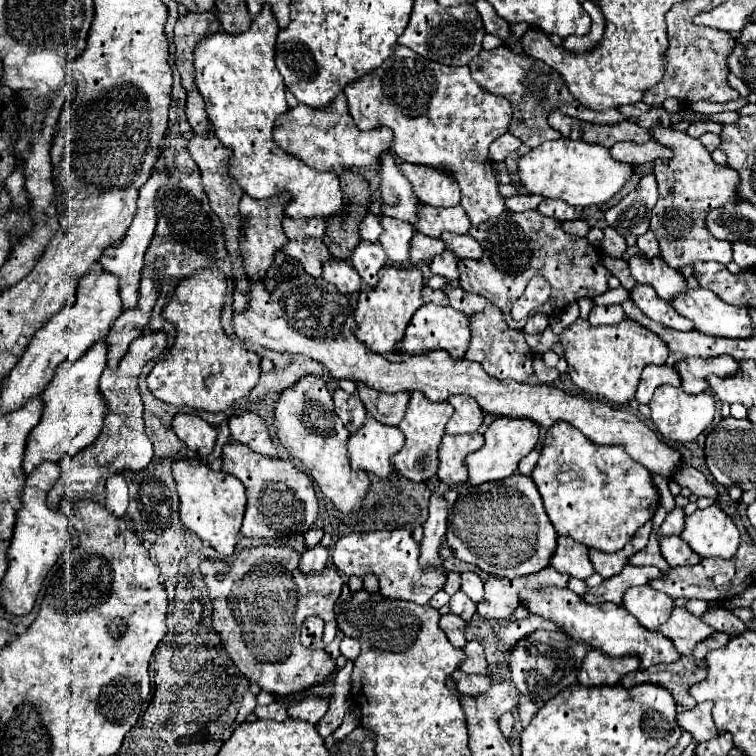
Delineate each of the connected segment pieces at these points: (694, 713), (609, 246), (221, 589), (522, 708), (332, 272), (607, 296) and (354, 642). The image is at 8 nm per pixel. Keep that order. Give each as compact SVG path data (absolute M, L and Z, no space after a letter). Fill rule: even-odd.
M698 703L694 709L682 711L676 715L678 725L684 731L688 731L696 743L704 743L718 737L718 729L714 727L710 709L712 709L712 703Z
M606 227L606 229L604 229L602 251L604 251L604 253L608 253L609 256L621 258L626 249L627 244L623 236L620 235L616 229Z
M260 545L244 549L236 561L222 561L222 559L204 559L200 565L202 579L208 589L208 597L214 605L212 613L212 627L220 635L220 641L224 649L228 651L234 665L240 669L240 673L250 681L260 685L264 691L276 695L276 697L294 697L300 691L310 689L312 685L318 685L326 675L336 671L336 659L328 655L324 649L308 649L300 643L300 625L306 617L318 615L324 619L324 637L322 643L330 643L336 635L336 623L334 623L334 605L340 597L340 591L344 587L344 579L336 569L326 567L324 571L316 573L314 577L304 577L298 571L300 553L290 549L288 545Z
M522 701L522 703L518 705L518 715L520 715L520 721L522 721L524 727L530 723L530 719L532 719L532 715L534 715L536 711L538 711L538 705L536 705L534 701Z
M334 259L334 261L326 263L326 267L322 271L322 279L328 283L334 283L338 287L338 291L342 291L344 295L352 295L362 289L362 279L348 261Z
M616 287L616 289L608 289L606 293L594 297L596 305L610 305L610 303L624 303L630 297L630 293L624 287Z
M344 637L340 643L348 643L348 647L340 647L340 651L342 651L342 655L344 657L348 657L348 659L356 659L358 657L358 653L360 653L360 647L358 647L358 639L354 639L354 637Z

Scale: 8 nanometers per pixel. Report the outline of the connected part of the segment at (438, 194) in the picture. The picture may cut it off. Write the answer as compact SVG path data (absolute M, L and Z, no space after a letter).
M410 163L402 165L402 173L412 183L420 203L434 207L456 207L460 203L460 187L446 173Z

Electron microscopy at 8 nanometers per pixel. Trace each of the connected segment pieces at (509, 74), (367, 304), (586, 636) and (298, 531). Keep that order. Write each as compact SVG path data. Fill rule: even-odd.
M506 45L502 47L496 47L492 51L486 51L482 49L478 53L478 57L474 57L470 61L470 71L472 71L472 77L474 81L496 93L496 95L502 95L510 101L512 105L512 123L508 127L510 133L514 133L522 143L526 143L528 147L538 147L542 145L544 141L548 139L558 139L558 131L552 129L548 125L548 115L556 109L560 109L562 113L566 115L572 115L572 117L578 117L582 121L592 121L592 123L618 123L614 121L616 113L618 111L604 111L604 113L596 113L596 111L590 111L586 107L582 107L572 95L570 91L566 89L564 81L560 79L560 75L548 67L546 63L540 63L538 59L530 57L530 55L514 55Z
M384 267L380 271L380 281L374 289L362 291L358 297L358 305L354 311L356 321L356 335L362 343L366 343L370 349L378 351L380 355L394 359L402 359L402 351L398 349L398 343L404 339L406 325L410 323L416 309L424 305L422 301L422 289L424 289L424 277L422 271L416 271L416 267L410 269L398 269L398 267Z
M552 587L552 589L542 589L542 591L522 591L522 605L526 605L532 615L542 615L558 623L560 627L564 627L564 631L570 637L578 641L582 639L592 649L598 647L606 655L612 655L612 657L622 657L630 653L640 655L640 669L648 669L658 663L674 663L680 657L680 653L676 651L670 639L666 639L662 633L646 631L642 625L638 625L638 621L624 607L616 603L588 605L586 601L582 601L580 595L576 595L570 589Z
M230 443L222 453L222 471L238 477L248 495L248 505L242 523L242 535L250 539L266 539L266 541L284 541L304 535L318 517L318 501L314 495L312 481L300 469L296 469L290 461L264 457L254 453L248 445Z

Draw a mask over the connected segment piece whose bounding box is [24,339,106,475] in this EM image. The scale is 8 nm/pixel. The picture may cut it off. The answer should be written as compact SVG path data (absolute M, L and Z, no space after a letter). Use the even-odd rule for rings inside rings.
M98 341L84 353L84 357L68 363L60 363L48 387L42 393L44 413L40 423L28 437L26 455L24 455L24 471L26 475L44 461L60 461L66 455L76 455L82 447L94 443L94 439L102 431L102 423L106 419L106 399L98 391L100 375L106 367L106 341Z

